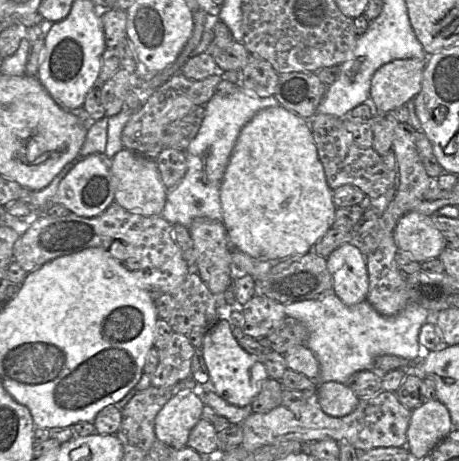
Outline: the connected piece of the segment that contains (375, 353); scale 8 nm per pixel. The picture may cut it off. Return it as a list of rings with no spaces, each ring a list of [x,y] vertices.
[[[334,291],[324,292],[319,296],[300,302],[284,305],[286,316],[304,324],[308,331],[306,347],[309,348],[319,362],[320,373],[318,383],[339,382],[346,384],[355,372],[373,370],[375,359],[383,355],[393,355],[410,361],[417,361],[419,354],[419,332],[432,314],[421,305],[409,302],[400,312],[392,316],[378,313],[370,303],[363,301],[354,305],[344,304]]]

